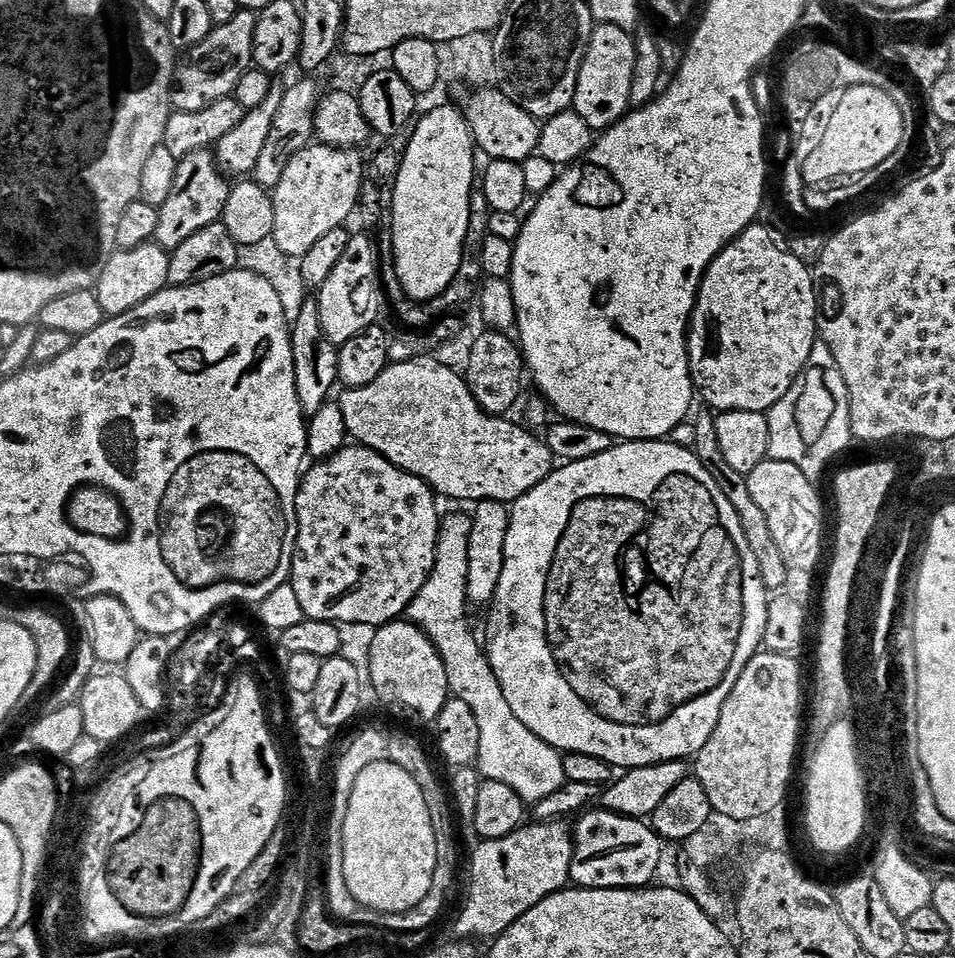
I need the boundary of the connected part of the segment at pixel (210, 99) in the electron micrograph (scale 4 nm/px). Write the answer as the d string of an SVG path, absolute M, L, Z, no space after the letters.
M240 10L234 14L234 18L226 25L213 27L209 36L198 46L187 49L188 56L176 65L176 79L172 85L172 106L178 112L194 112L206 110L208 106L214 106L219 100L227 100L236 91L236 87L249 69L253 67L253 52L255 40L255 28L257 24L257 13Z

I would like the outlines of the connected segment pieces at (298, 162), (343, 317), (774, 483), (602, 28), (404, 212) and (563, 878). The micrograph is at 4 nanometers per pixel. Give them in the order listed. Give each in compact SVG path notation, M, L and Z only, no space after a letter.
M313 143L289 158L288 165L275 181L272 201L274 202L274 226L272 239L282 253L301 257L330 230L345 227L350 210L360 197L364 181L365 157L347 148L330 144Z
M371 235L352 236L346 246L346 254L338 266L326 278L326 282L318 290L318 303L322 330L326 330L326 338L337 346L350 342L354 334L362 334L371 324L377 323L380 316L380 264L376 261L376 248L372 245Z
M771 459L754 466L747 478L750 494L762 514L766 514L770 534L774 534L774 543L782 558L786 558L789 569L793 573L815 573L820 564L820 547L824 544L824 504L816 493L817 485L793 463Z
M597 23L592 29L592 37L584 55L584 61L578 74L576 102L574 110L590 126L593 133L603 134L624 119L632 108L632 87L634 86L634 66L636 65L636 42L631 31L618 26Z
M444 104L441 108L430 109L422 116L415 121L411 129L412 137L404 148L404 161L400 168L398 164L394 172L396 184L392 187L390 221L396 276L404 287L403 295L413 302L430 302L442 295L454 282L464 257L464 243L472 213L472 189L478 180L478 149L472 138L467 115L461 109L459 112Z
M564 822L530 824L506 834L506 838L477 843L472 852L472 885L468 888L468 901L456 920L456 932L460 935L457 937L491 941L514 926L526 910L538 906L538 902L550 894L569 887L573 853L573 833L569 825Z

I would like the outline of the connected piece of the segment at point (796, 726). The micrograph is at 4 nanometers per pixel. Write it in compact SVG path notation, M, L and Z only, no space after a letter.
M761 650L746 667L739 669L738 675L735 677L734 690L730 690L730 694L722 706L722 714L718 718L716 729L710 734L710 742L706 742L706 746L702 746L702 750L694 757L695 779L700 780L702 786L706 786L706 794L710 798L713 813L724 814L738 820L762 818L763 815L777 811L781 807L780 803L787 798L788 783L792 780L792 767L796 764L796 747L800 744L800 664L796 660L798 659L795 655Z

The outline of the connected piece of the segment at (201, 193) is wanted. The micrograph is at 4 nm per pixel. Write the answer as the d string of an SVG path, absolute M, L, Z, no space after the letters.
M211 151L195 152L179 161L176 166L174 190L170 190L170 198L166 198L164 205L159 208L155 243L165 250L171 250L182 246L186 238L198 234L202 226L217 223L223 217L229 187L229 177L221 171Z

